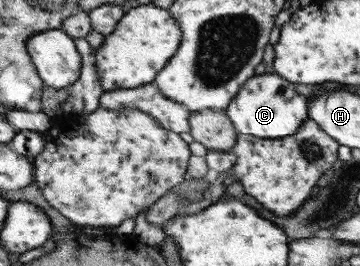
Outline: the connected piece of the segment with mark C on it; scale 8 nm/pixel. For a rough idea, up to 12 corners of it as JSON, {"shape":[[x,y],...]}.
{"shape":[[275,73],[254,74],[223,110],[238,134],[277,139],[308,100]]}

